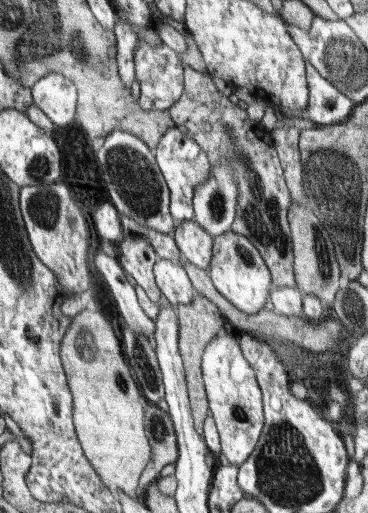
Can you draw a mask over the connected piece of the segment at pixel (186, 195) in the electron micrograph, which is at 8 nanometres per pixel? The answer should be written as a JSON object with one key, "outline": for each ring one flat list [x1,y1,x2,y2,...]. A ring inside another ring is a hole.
{"outline":[[170,128,162,136,162,142,153,150,157,155,157,163,161,166,162,175,170,189,170,212,176,222,194,220,194,192,206,179,209,161,207,152,203,150,196,140,188,138,176,128]]}

